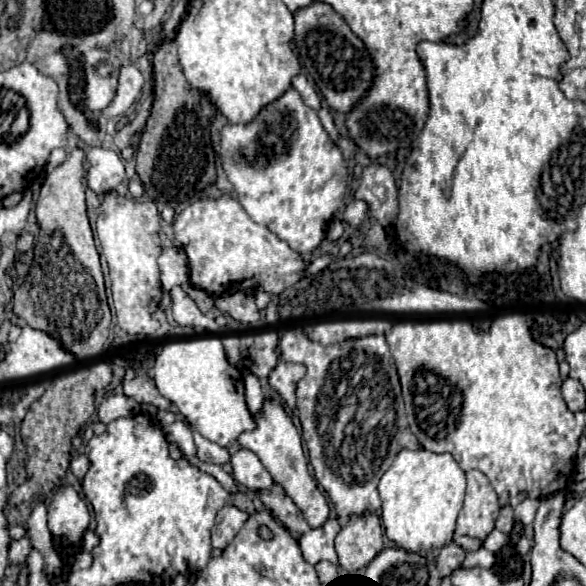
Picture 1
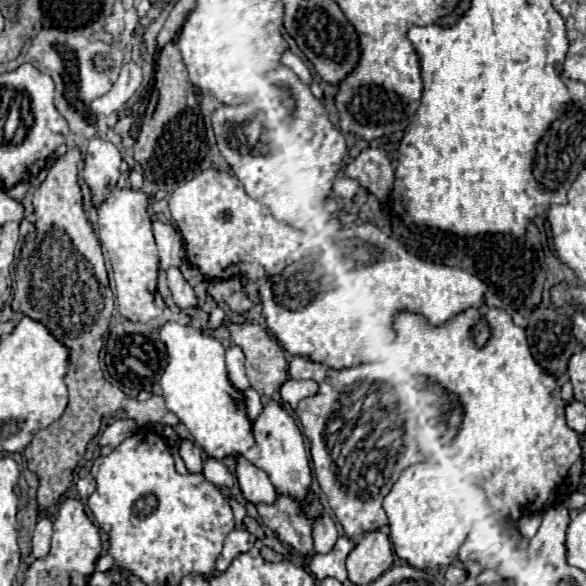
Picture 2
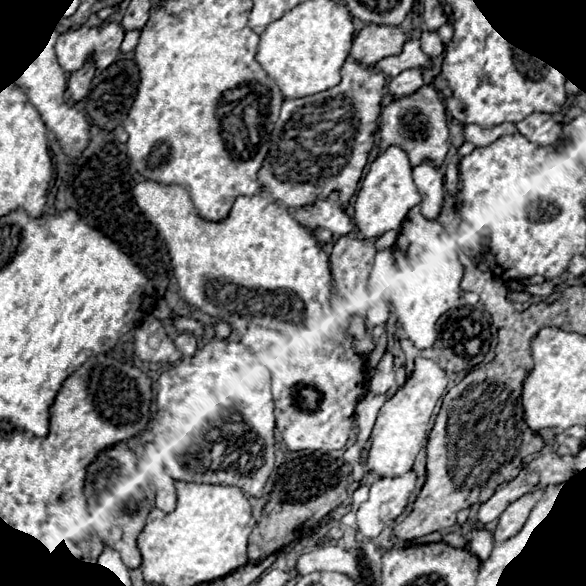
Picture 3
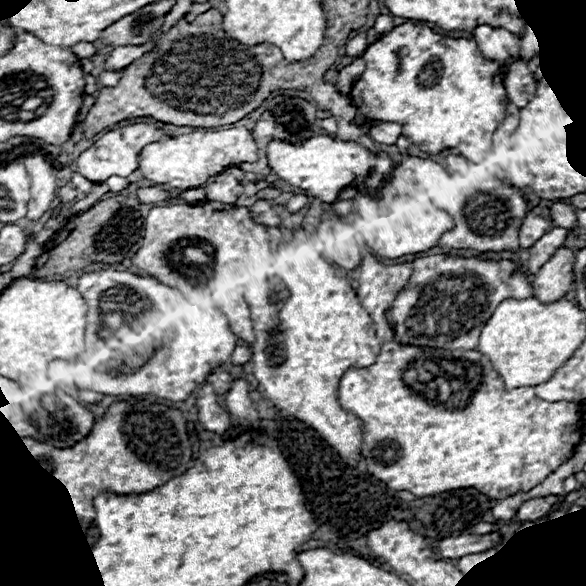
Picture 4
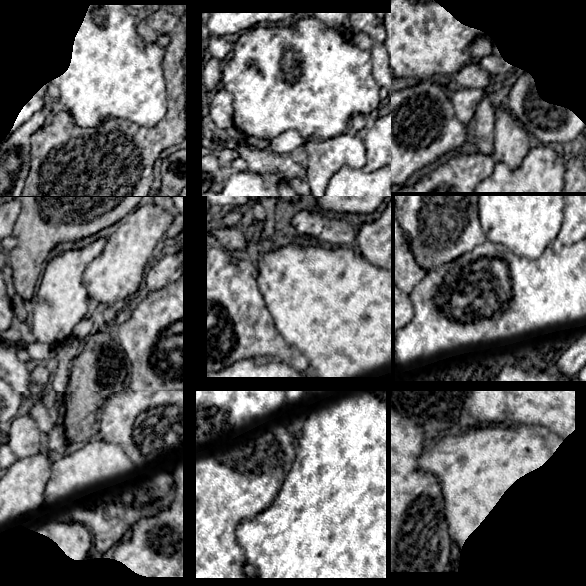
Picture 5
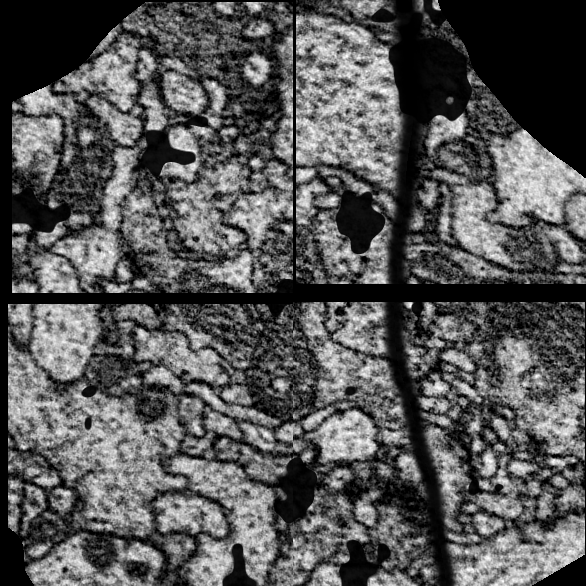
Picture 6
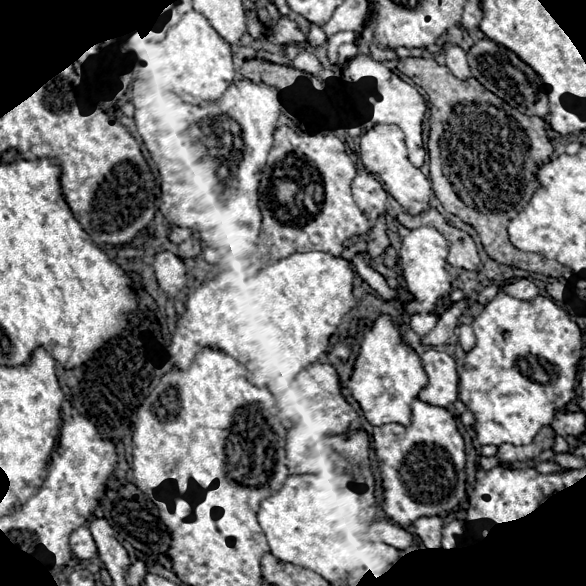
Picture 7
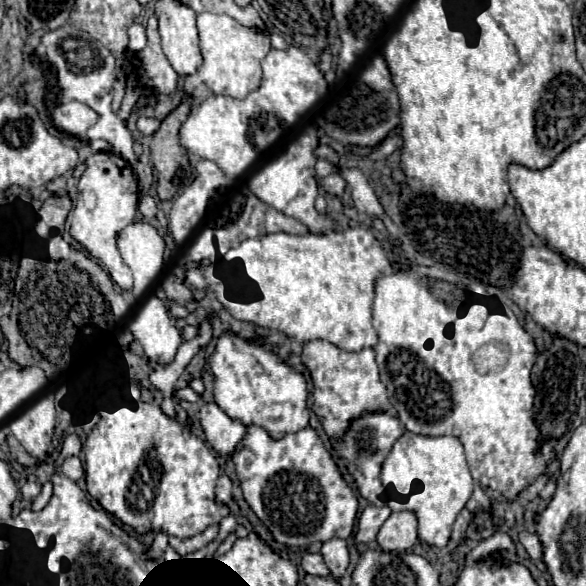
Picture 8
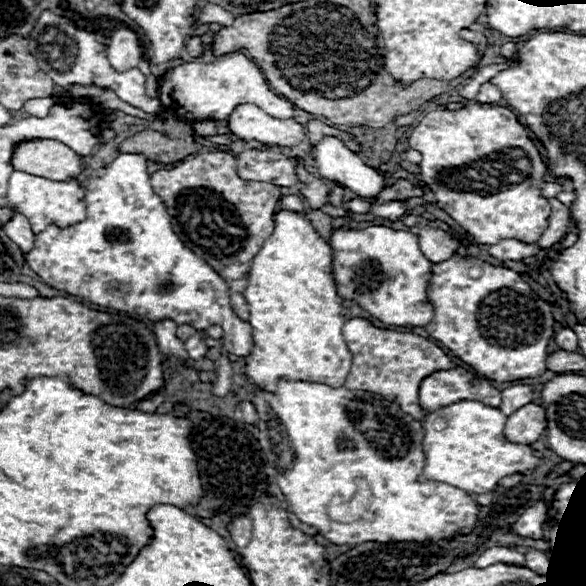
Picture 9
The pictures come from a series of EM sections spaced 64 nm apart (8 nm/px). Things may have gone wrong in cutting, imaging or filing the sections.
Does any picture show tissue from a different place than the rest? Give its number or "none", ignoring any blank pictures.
6

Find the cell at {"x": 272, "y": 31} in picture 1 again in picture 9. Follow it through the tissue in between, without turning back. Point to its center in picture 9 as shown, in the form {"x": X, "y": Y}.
{"x": 42, "y": 202}

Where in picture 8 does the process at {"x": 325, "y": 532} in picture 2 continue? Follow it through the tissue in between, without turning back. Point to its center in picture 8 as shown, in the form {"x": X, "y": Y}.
{"x": 335, "y": 552}

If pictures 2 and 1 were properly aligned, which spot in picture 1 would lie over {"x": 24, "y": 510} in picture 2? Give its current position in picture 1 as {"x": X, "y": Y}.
{"x": 18, "y": 489}

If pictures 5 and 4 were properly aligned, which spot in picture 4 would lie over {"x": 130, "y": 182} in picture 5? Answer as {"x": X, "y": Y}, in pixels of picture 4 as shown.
{"x": 240, "y": 99}

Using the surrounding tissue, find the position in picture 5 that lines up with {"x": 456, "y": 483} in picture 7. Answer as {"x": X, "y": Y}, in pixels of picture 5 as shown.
{"x": 419, "y": 93}

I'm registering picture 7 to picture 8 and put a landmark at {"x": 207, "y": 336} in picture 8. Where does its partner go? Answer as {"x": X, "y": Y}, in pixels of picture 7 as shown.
{"x": 388, "y": 298}

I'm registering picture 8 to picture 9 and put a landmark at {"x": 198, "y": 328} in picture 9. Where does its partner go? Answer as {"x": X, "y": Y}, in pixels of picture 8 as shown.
{"x": 316, "y": 184}

